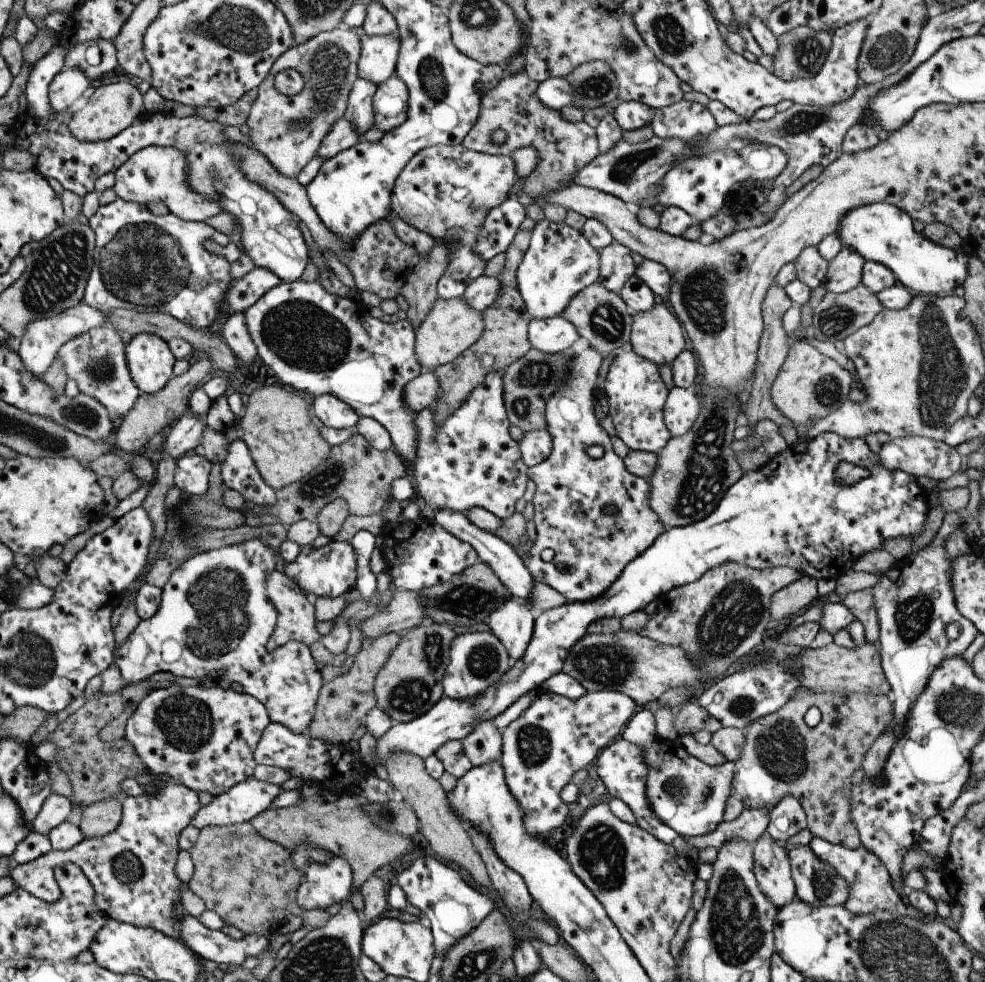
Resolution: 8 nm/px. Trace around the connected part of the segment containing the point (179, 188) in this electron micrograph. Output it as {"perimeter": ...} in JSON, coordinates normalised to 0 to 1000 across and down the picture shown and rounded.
{"perimeter":[[[160,148],[150,149],[138,155],[138,157],[134,157],[116,175],[116,196],[125,204],[140,206],[146,208],[146,210],[149,210],[152,206],[166,206],[174,218],[187,225],[206,226],[215,222],[215,220],[219,220],[219,218],[225,217],[225,212],[221,210],[221,206],[193,193],[191,181],[189,181],[189,171],[191,171],[189,165],[191,163],[189,163],[187,157],[183,156],[183,153]]]}

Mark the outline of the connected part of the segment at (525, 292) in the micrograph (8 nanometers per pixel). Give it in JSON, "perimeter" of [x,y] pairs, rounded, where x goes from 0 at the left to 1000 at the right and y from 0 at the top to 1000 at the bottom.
{"perimeter":[[[550,224],[545,226],[538,249],[524,277],[526,295],[541,325],[554,325],[571,321],[575,310],[587,297],[606,288],[609,278],[609,256],[587,234],[577,228]]]}

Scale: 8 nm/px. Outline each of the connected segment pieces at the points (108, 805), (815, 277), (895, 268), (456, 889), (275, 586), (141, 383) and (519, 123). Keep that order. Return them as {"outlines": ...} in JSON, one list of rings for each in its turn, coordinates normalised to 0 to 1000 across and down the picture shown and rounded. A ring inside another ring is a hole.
{"outlines":[[[[109,814],[85,823],[79,843],[86,853],[104,852],[116,847],[122,835],[124,819],[120,815]]],[[[819,252],[806,266],[809,285],[826,295],[836,290],[840,281],[842,267],[832,261],[829,252]]],[[[893,206],[863,214],[859,222],[855,222],[850,240],[858,251],[871,257],[877,266],[891,267],[906,275],[911,286],[928,297],[965,299],[981,286],[984,262],[979,256],[959,253],[937,240],[924,218],[920,218],[912,210]]],[[[439,872],[423,874],[416,884],[405,890],[404,902],[414,920],[430,929],[440,953],[441,974],[449,978],[453,969],[457,969],[469,955],[480,949],[503,926],[502,916],[475,901],[469,895],[468,886],[461,886],[460,881]]],[[[276,580],[276,585],[270,589],[270,604],[276,616],[281,620],[281,635],[270,656],[272,664],[278,664],[280,660],[296,652],[307,654],[311,658],[327,652],[327,648],[321,642],[323,631],[321,631],[320,617],[296,589],[292,589],[290,585],[285,585],[282,580]]],[[[137,341],[128,352],[127,360],[134,389],[143,400],[160,400],[176,385],[180,367],[162,342]]],[[[528,73],[522,77],[513,77],[504,90],[493,92],[489,96],[485,123],[468,146],[472,152],[495,158],[519,159],[522,153],[535,149],[544,152],[548,157],[548,165],[540,176],[534,177],[532,189],[524,200],[532,213],[542,208],[542,202],[556,198],[558,193],[564,196],[580,189],[583,177],[587,177],[609,155],[604,131],[594,123],[571,122],[566,112],[552,110],[544,100],[544,88],[546,85],[538,81],[533,73]],[[506,131],[514,135],[510,147],[502,147],[499,143],[499,136]]]]}

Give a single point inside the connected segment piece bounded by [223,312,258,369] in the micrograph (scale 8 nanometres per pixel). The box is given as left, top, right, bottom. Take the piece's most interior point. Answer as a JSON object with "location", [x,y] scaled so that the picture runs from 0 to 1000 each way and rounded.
{"location":[239,338]}

